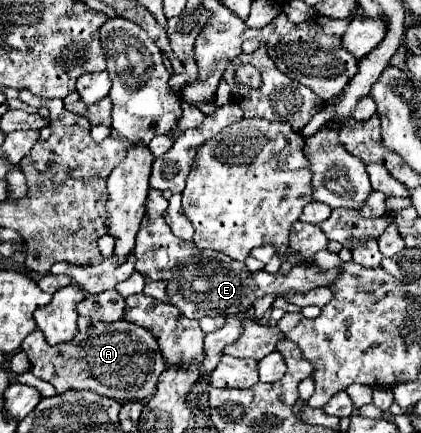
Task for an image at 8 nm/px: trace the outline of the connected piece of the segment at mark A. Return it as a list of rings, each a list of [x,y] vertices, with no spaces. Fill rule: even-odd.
[[[79,318],[79,328],[73,342],[51,346],[43,338],[41,330],[31,332],[21,350],[31,360],[31,372],[47,382],[51,382],[57,392],[67,390],[91,390],[101,396],[115,398],[117,402],[143,400],[155,392],[159,374],[165,370],[165,360],[157,338],[143,326],[131,322],[93,322],[89,318]]]

